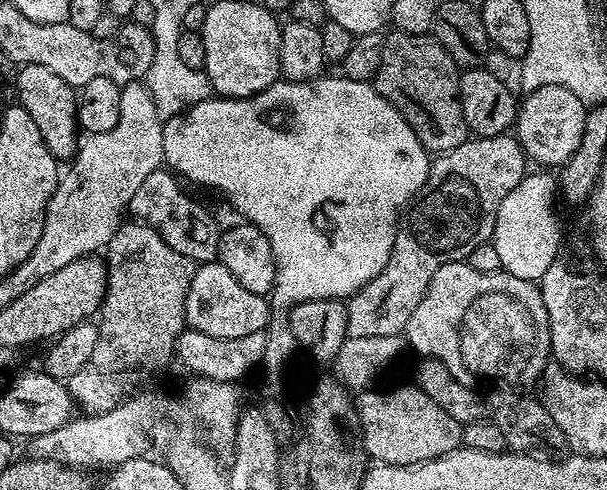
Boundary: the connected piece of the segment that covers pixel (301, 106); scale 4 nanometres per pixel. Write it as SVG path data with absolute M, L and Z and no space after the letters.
M345 76L326 77L311 78L308 82L279 80L264 92L254 94L251 98L211 96L190 110L185 110L183 114L172 116L164 122L165 165L183 179L191 178L202 186L211 186L212 189L219 190L242 213L241 217L245 221L258 226L260 232L268 236L268 244L272 244L272 256L276 260L276 280L272 291L272 302L275 307L291 308L300 302L319 301L321 298L346 300L360 288L364 288L368 280L380 276L384 264L388 264L388 256L392 256L398 219L401 218L402 211L410 205L419 188L426 183L430 171L432 158L418 139L418 131L392 103L374 91L370 82L357 82Z

